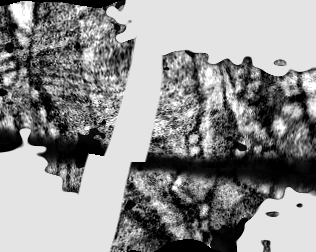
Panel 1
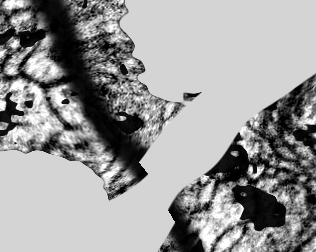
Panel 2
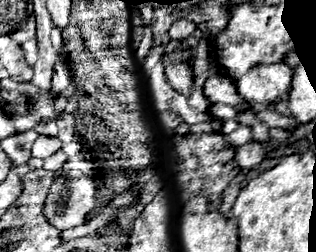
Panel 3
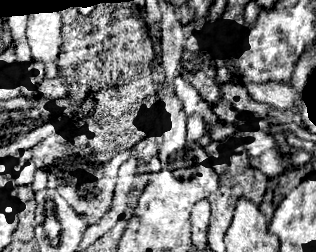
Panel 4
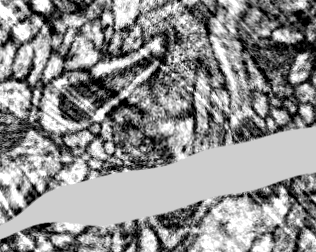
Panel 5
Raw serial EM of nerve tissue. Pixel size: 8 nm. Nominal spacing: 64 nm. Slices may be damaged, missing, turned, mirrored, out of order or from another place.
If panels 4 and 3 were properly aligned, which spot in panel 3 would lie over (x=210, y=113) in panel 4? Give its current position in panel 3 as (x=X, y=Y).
(x=189, y=109)

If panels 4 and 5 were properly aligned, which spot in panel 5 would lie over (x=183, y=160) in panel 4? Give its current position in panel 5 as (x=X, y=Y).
(x=252, y=131)

